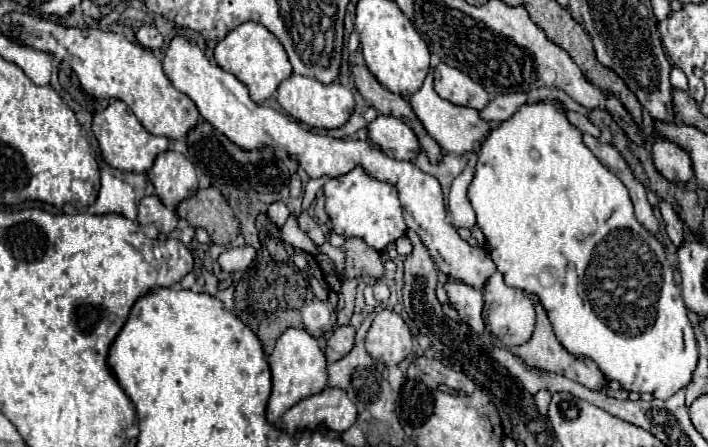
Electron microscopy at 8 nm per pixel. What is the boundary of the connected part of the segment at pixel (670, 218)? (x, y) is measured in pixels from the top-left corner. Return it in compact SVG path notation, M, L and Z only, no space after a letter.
M660 200L658 208L660 208L660 214L664 218L668 238L672 240L674 246L680 246L680 240L684 240L684 224L682 224L682 220L676 216L676 212L672 210L672 206L666 200Z

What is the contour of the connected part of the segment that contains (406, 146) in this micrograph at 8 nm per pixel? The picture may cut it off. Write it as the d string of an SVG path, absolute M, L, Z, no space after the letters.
M378 114L368 124L368 138L380 146L380 150L396 160L414 160L420 146L416 134L400 118Z

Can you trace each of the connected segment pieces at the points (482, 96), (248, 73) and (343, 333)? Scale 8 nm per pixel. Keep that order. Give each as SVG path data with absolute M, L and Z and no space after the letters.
M440 62L434 68L434 90L438 92L440 98L452 100L454 104L464 104L470 108L484 108L490 100L488 92L480 88L468 74Z
M244 22L230 30L226 38L216 44L214 60L220 68L232 72L248 88L250 98L256 100L256 104L270 98L278 90L278 84L292 74L292 66L288 62L284 46L270 30L266 30L258 22Z
M338 326L332 332L332 336L328 338L328 344L326 344L326 350L324 350L326 360L336 362L336 360L344 358L354 346L354 334L356 334L354 326Z

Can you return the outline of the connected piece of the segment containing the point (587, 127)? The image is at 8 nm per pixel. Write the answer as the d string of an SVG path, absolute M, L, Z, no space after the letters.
M566 112L566 116L568 116L568 120L570 120L576 128L580 128L580 132L590 134L590 136L594 136L594 138L600 136L600 130L598 130L586 116L582 116L582 114L578 114L578 112Z

